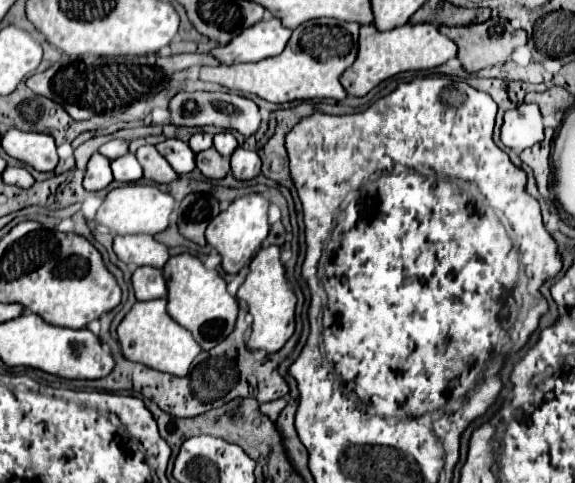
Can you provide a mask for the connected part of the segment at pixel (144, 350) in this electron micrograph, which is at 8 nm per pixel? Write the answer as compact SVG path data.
M165 298L149 300L149 302L135 302L131 312L119 324L117 338L119 338L125 358L133 362L141 362L153 370L161 370L173 376L187 376L191 362L203 350L201 344L193 338L193 334L169 316Z

